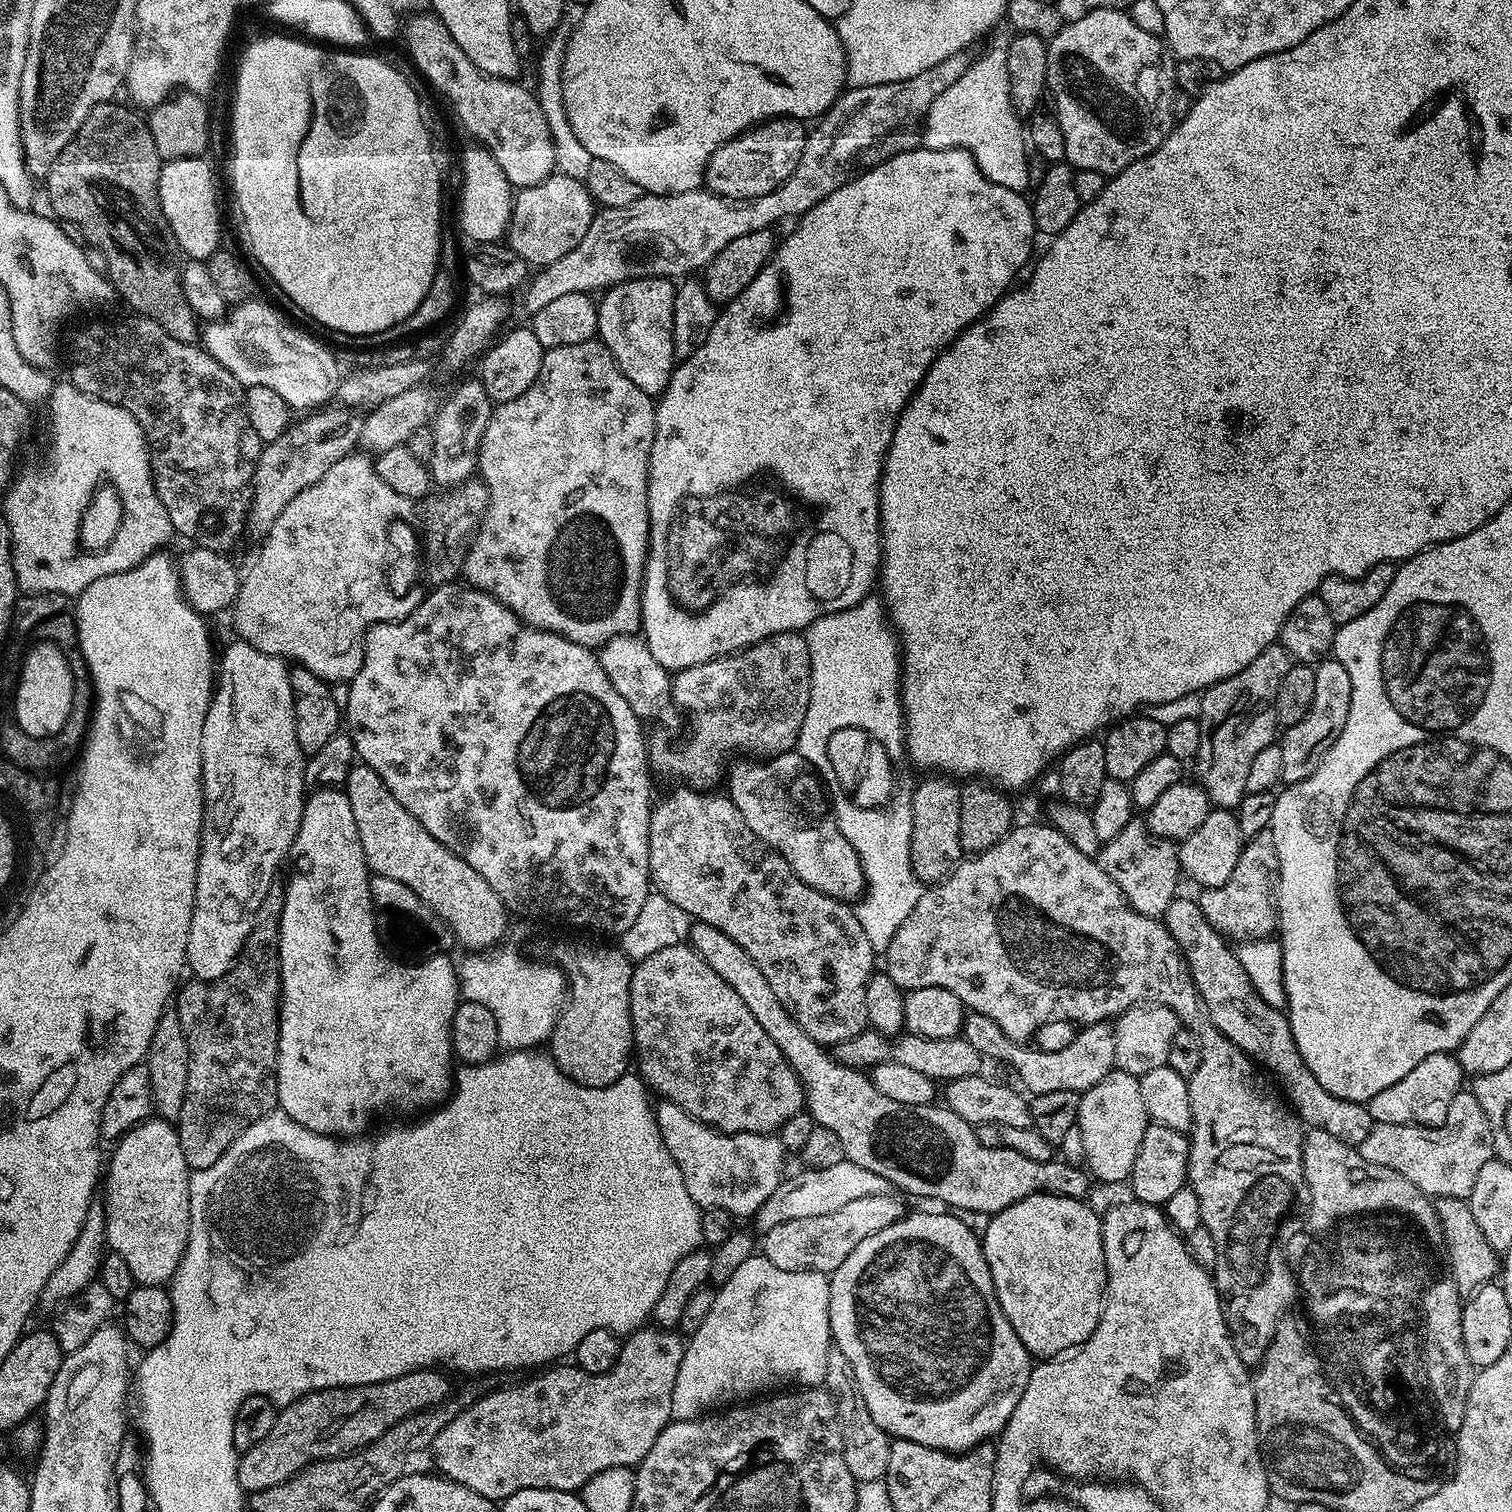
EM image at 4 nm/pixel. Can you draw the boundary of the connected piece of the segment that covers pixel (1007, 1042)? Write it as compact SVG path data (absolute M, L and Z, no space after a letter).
M1109 1023L1085 1025L1075 1033L1076 1038L1062 1048L1042 1052L1032 1046L1024 1045L1004 1035L1003 1050L999 1063L1010 1065L1018 1074L1021 1087L1029 1094L1046 1094L1051 1091L1070 1090L1085 1093L1115 1069L1114 1034L1115 1029Z

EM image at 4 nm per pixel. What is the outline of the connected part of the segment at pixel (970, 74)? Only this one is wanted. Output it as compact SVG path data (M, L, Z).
M998 46L993 52L973 59L966 74L934 98L922 123L923 147L934 150L965 148L990 182L1015 192L1027 189L1030 152L1026 147L1026 128L1021 113L1016 111L1010 98L1010 78L1006 74L1003 47Z

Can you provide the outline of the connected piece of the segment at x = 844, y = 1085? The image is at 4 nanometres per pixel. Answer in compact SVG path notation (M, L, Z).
M703 922L691 926L687 943L704 959L706 966L746 1002L746 1010L754 1014L758 1026L762 1026L774 1046L782 1050L804 1088L806 1111L817 1125L835 1133L847 1160L874 1174L882 1174L893 1189L901 1188L912 1196L925 1196L928 1200L941 1200L949 1204L944 1206L961 1213L995 1214L1035 1192L1052 1192L1075 1200L1087 1197L1090 1176L1083 1167L1063 1164L1059 1158L1034 1162L1026 1158L1026 1154L1018 1154L1018 1150L982 1146L975 1127L958 1118L948 1107L936 1108L935 1103L910 1106L886 1098L886 1094L874 1086L871 1075L837 1063L829 1053L829 1057L824 1053L827 1051L818 1041L801 1030L796 1019L778 1002L778 994L770 990L766 974L758 970L754 958L750 958L730 934L722 934L722 930Z

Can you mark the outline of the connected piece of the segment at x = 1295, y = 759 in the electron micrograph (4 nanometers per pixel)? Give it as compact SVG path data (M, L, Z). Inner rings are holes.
M1325 658L1315 665L1314 702L1310 702L1310 710L1306 718L1297 724L1289 724L1283 729L1278 743L1282 750L1281 781L1285 785L1297 784L1310 774L1326 758L1330 746L1338 742L1338 734L1342 734L1342 726L1346 726L1346 714L1350 714L1350 674L1346 674L1346 666L1335 658Z

